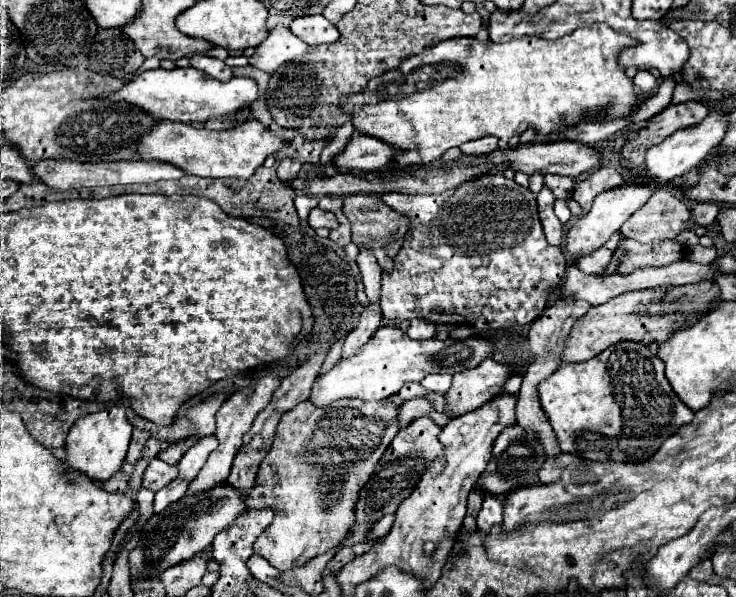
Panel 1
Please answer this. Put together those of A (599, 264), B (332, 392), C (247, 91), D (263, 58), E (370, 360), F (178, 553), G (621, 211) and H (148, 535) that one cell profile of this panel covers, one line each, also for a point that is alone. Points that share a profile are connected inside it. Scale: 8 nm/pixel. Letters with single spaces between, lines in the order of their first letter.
A
B E
C
D
F H
G

